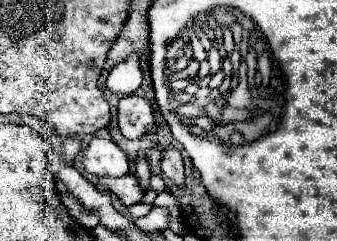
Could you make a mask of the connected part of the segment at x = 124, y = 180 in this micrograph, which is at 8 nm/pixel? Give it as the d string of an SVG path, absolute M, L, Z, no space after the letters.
M126 174L120 178L102 178L102 184L106 190L114 192L122 200L122 204L126 204L126 206L142 202L142 198L146 194L142 190L140 182L136 180L136 176L132 176L132 174Z

